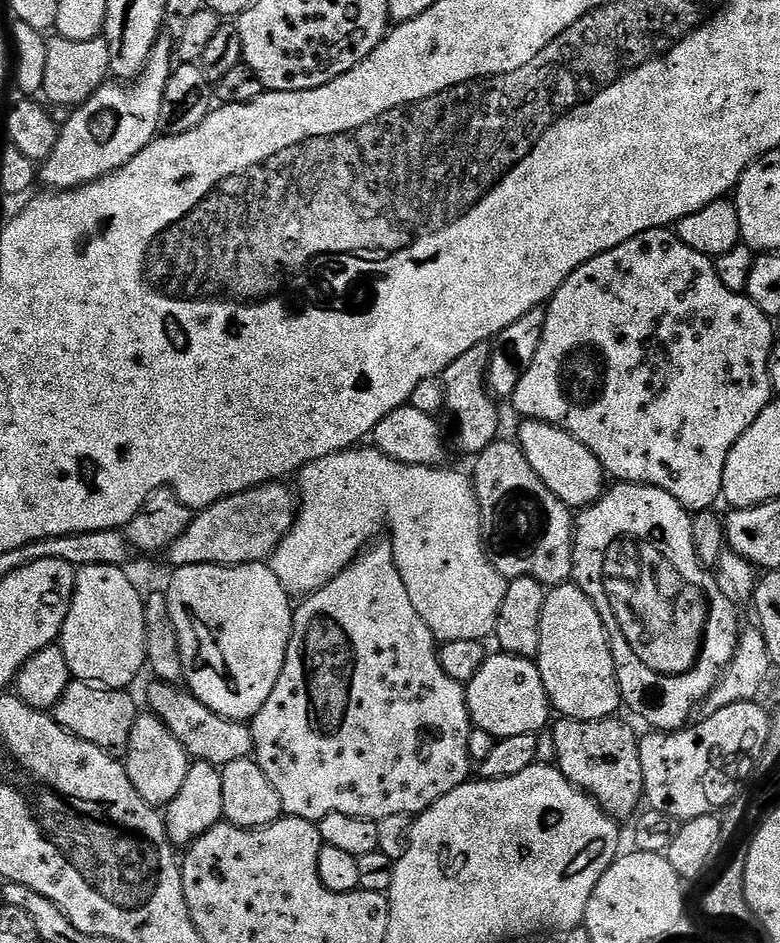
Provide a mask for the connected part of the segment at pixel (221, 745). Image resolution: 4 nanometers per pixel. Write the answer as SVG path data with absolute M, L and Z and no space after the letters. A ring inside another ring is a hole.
M152 682L148 688L148 704L154 715L178 738L178 742L182 742L189 757L223 766L253 755L251 727L244 722L228 720L210 710L197 696L193 696L187 687Z

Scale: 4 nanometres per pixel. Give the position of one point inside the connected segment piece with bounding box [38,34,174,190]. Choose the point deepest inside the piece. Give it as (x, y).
(115, 124)

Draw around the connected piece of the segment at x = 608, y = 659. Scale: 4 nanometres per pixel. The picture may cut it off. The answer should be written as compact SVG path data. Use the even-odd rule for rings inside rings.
M575 582L557 584L544 597L540 649L534 658L549 705L572 720L607 720L622 708L616 663L598 610Z

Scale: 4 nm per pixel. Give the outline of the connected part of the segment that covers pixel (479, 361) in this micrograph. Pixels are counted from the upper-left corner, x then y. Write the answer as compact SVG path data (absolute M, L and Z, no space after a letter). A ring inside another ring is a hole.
M475 344L473 348L466 350L466 354L462 354L462 358L449 364L442 373L446 390L444 412L452 419L452 432L456 435L457 450L465 452L469 458L475 458L486 451L501 435L500 412L496 409L497 401L493 399L486 387L489 358L489 345Z

